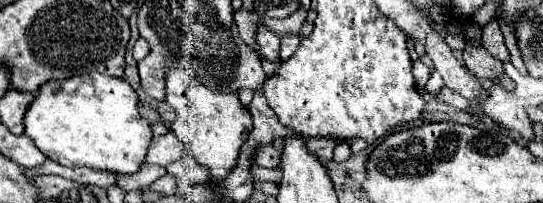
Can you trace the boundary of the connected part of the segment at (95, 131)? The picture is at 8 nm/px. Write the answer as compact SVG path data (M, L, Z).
M102 73L48 81L36 93L24 117L26 135L54 163L92 167L116 175L134 175L144 163L152 127L138 111L138 95L126 79Z

